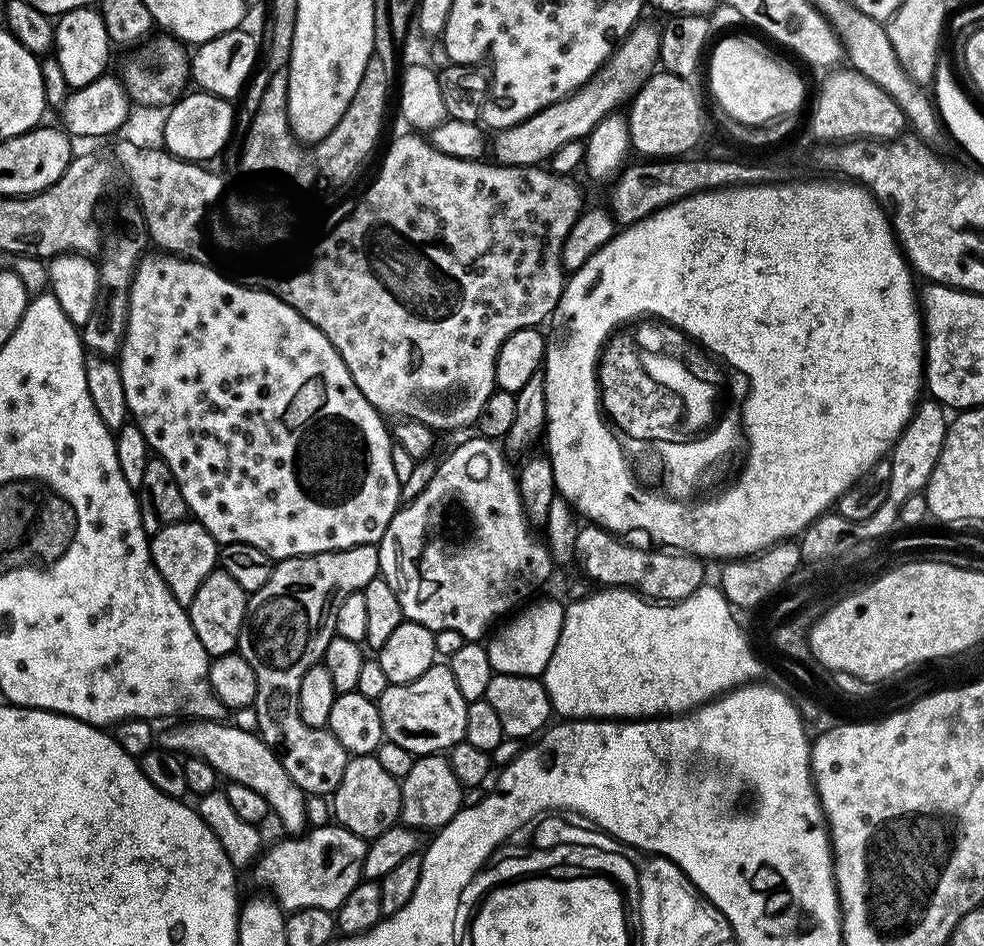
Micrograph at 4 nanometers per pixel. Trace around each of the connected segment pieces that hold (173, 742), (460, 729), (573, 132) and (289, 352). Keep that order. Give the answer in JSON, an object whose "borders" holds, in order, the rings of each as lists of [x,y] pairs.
{"borders":[[[[194,720],[176,722],[173,728],[168,728],[164,733],[159,733],[159,747],[168,751],[188,756],[201,756],[210,766],[214,766],[217,777],[225,781],[250,786],[250,790],[262,794],[266,798],[271,815],[280,819],[280,824],[285,828],[285,833],[300,834],[309,827],[308,823],[308,796],[304,789],[286,774],[286,765],[281,762],[275,748],[265,740],[260,739],[255,732],[246,733],[236,728],[234,723],[221,722],[220,720]]],[[[440,663],[410,682],[389,684],[378,701],[386,739],[410,750],[413,757],[440,754],[464,740],[469,701],[462,698],[451,667]]],[[[637,22],[627,36],[616,45],[612,57],[581,88],[570,93],[564,100],[549,108],[538,110],[530,118],[509,128],[501,128],[491,137],[490,152],[495,163],[509,164],[519,168],[531,168],[551,161],[552,155],[566,142],[584,140],[602,122],[613,115],[619,104],[627,105],[637,90],[657,71],[660,58],[660,28],[657,25]]],[[[171,254],[148,255],[141,255],[140,259],[136,261],[134,282],[130,286],[130,314],[126,326],[126,338],[118,353],[118,363],[122,374],[122,386],[126,390],[126,402],[128,403],[131,419],[140,427],[142,434],[146,434],[149,449],[159,459],[164,460],[166,466],[170,466],[172,479],[176,481],[178,490],[182,490],[182,498],[186,498],[189,513],[216,539],[217,545],[249,544],[250,546],[258,546],[262,550],[262,554],[266,554],[274,562],[294,558],[295,556],[337,552],[338,550],[353,548],[359,544],[379,545],[380,539],[386,534],[386,526],[390,526],[390,518],[394,518],[397,508],[401,507],[402,504],[402,499],[400,500],[402,481],[398,478],[398,474],[394,474],[394,458],[392,456],[394,436],[389,425],[388,428],[384,425],[386,423],[385,417],[377,412],[376,407],[370,402],[366,402],[362,390],[358,390],[358,386],[354,386],[354,378],[350,378],[350,370],[346,370],[346,362],[342,362],[338,350],[334,350],[334,346],[330,346],[330,342],[326,337],[314,325],[306,322],[306,318],[302,318],[302,314],[298,314],[298,310],[294,310],[286,302],[279,300],[273,292],[265,292],[262,288],[247,287],[225,276],[223,272],[210,267],[208,264],[198,264],[194,260],[185,260],[183,256]]]]}

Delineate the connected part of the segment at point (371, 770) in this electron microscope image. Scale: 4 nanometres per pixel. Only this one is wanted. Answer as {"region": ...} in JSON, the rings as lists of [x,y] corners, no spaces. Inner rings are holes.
{"region":[[[376,755],[352,756],[346,763],[346,774],[330,796],[330,812],[339,827],[371,841],[378,834],[397,827],[400,820],[400,781],[395,780]]]}

